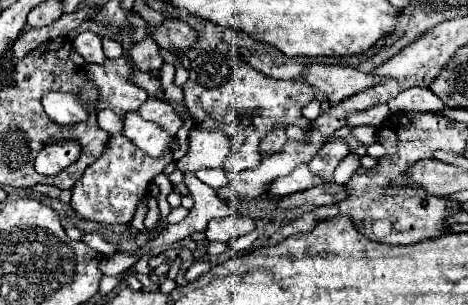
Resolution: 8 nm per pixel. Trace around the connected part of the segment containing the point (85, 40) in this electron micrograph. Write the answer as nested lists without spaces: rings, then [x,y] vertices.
[[[80,32],[76,38],[74,38],[74,46],[76,46],[76,52],[90,64],[104,64],[106,56],[104,56],[104,50],[102,50],[102,40],[98,34],[94,32]]]

